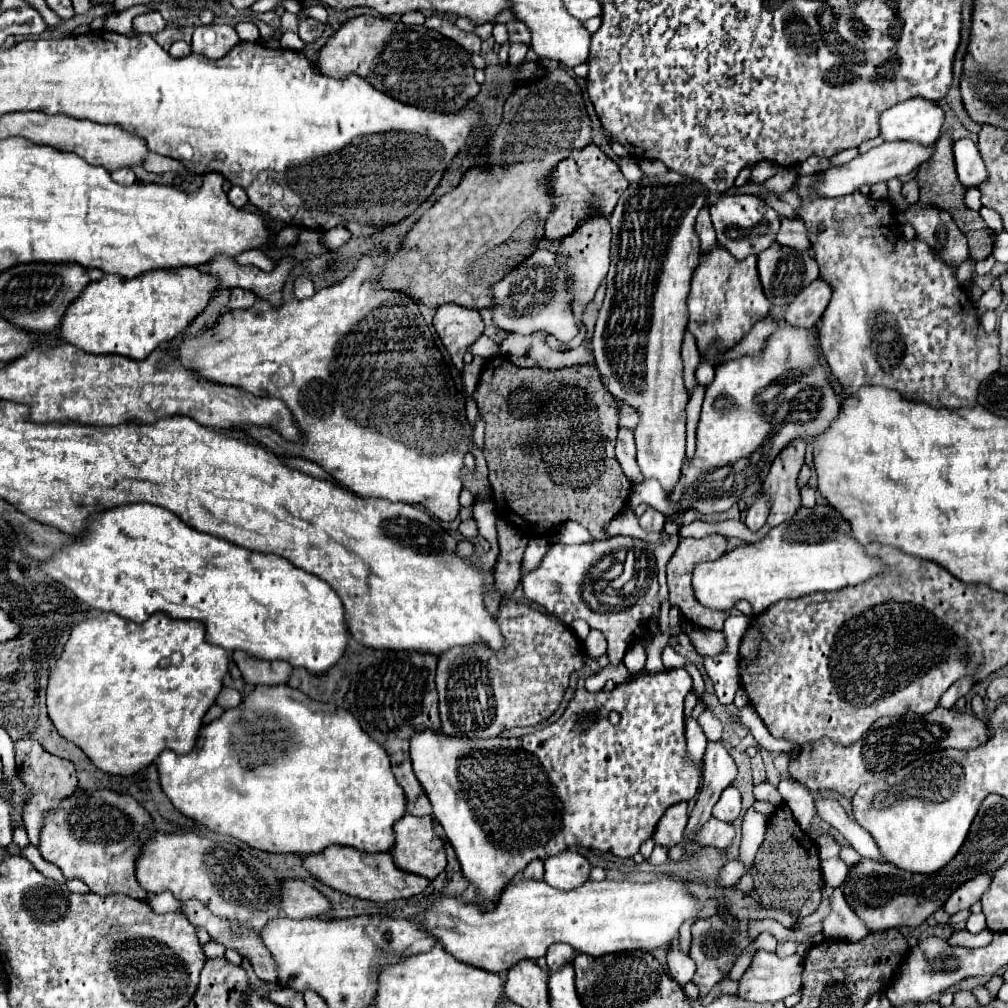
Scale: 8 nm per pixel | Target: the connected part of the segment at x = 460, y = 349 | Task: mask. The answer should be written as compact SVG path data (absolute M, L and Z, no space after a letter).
M442 305L436 311L434 327L446 345L452 363L462 371L466 349L482 335L484 323L476 309L460 307L460 305Z

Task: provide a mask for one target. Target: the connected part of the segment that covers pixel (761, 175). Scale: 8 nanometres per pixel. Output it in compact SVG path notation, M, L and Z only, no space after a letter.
M763 161L755 165L752 169L752 173L749 181L754 183L762 183L774 176L778 172L779 166L775 163Z

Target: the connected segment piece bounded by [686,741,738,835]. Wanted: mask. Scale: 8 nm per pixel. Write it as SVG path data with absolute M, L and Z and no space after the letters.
M708 741L704 753L704 787L686 825L686 835L700 829L710 817L720 793L736 779L736 763L722 741Z

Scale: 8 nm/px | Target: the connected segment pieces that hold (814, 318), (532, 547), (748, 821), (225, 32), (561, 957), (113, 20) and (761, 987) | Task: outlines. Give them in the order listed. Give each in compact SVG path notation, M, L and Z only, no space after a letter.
M816 279L790 303L786 311L786 321L798 327L816 325L830 303L830 297L832 297L832 285L824 279Z
M542 537L530 539L526 553L524 553L524 561L522 561L522 569L532 569L536 567L536 563L540 563L540 559L544 557L544 551L548 551L548 541Z
M748 807L742 821L742 843L740 843L740 855L738 855L740 861L744 861L748 869L764 839L764 831L766 831L766 817L754 811L754 807Z
M200 25L192 37L192 53L208 59L222 59L240 41L232 25Z
M554 943L554 945L550 945L548 951L546 951L546 961L548 961L548 967L550 967L550 969L556 969L556 967L560 967L562 963L572 961L574 955L576 955L576 951L574 951L572 947L568 947L568 945L564 945L564 943Z
M144 3L144 5L134 5L126 11L114 13L114 15L106 15L104 17L104 29L106 31L114 31L123 35L133 35L133 19L136 15L144 15L144 13L152 13L154 7Z
M758 951L754 955L752 965L748 967L748 971L742 975L742 979L738 981L738 993L744 995L746 999L752 1001L782 1001L788 995L794 995L802 989L802 959L798 955L790 955L790 957L776 957L774 953L766 953L766 951Z

